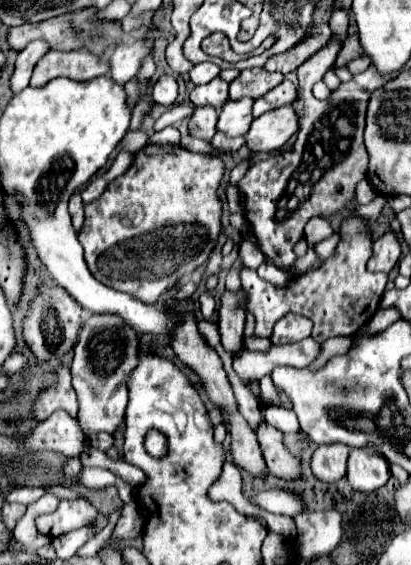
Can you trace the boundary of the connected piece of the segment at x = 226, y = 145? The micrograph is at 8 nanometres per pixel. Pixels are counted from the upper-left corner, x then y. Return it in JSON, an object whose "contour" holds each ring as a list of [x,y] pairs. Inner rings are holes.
{"contour":[[[216,132],[210,144],[212,144],[212,148],[214,148],[214,154],[218,154],[218,152],[228,154],[228,152],[236,152],[240,146],[244,146],[244,138],[240,136],[240,138],[228,140],[226,136],[220,136],[220,132]]]}

